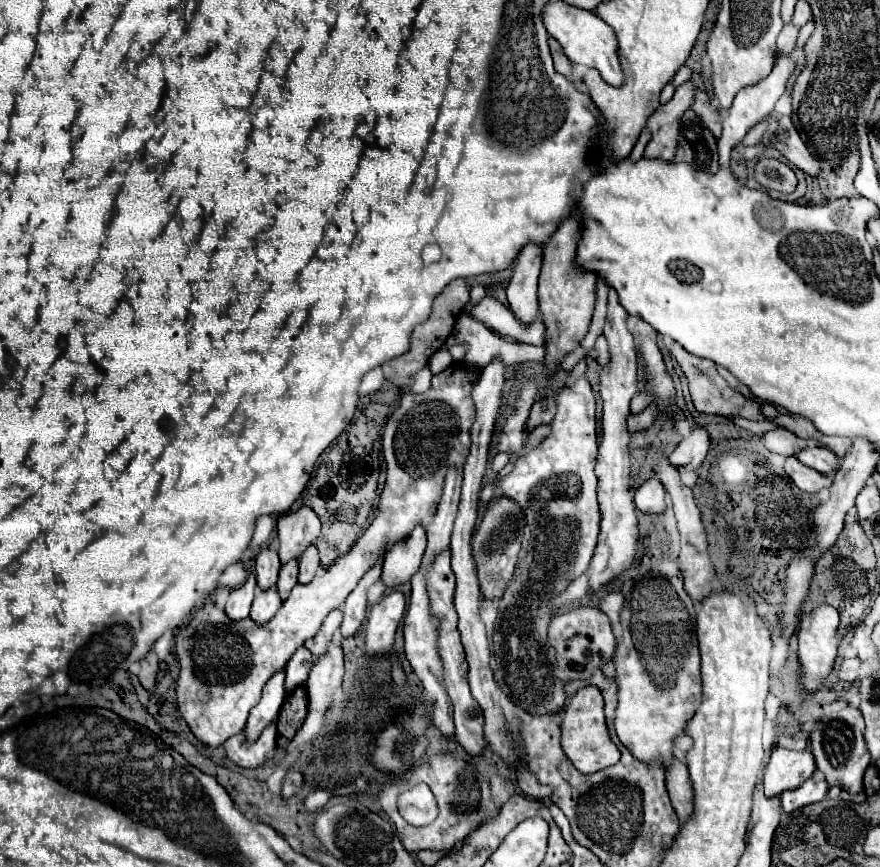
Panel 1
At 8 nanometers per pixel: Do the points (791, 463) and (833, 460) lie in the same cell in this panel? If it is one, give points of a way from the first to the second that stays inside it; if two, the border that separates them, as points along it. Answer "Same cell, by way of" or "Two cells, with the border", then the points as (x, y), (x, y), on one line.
Two cells, with the border (796, 457), (800, 462), (802, 462), (802, 464), (809, 466), (811, 469), (817, 470), (820, 474), (825, 474), (826, 476), (833, 477)

